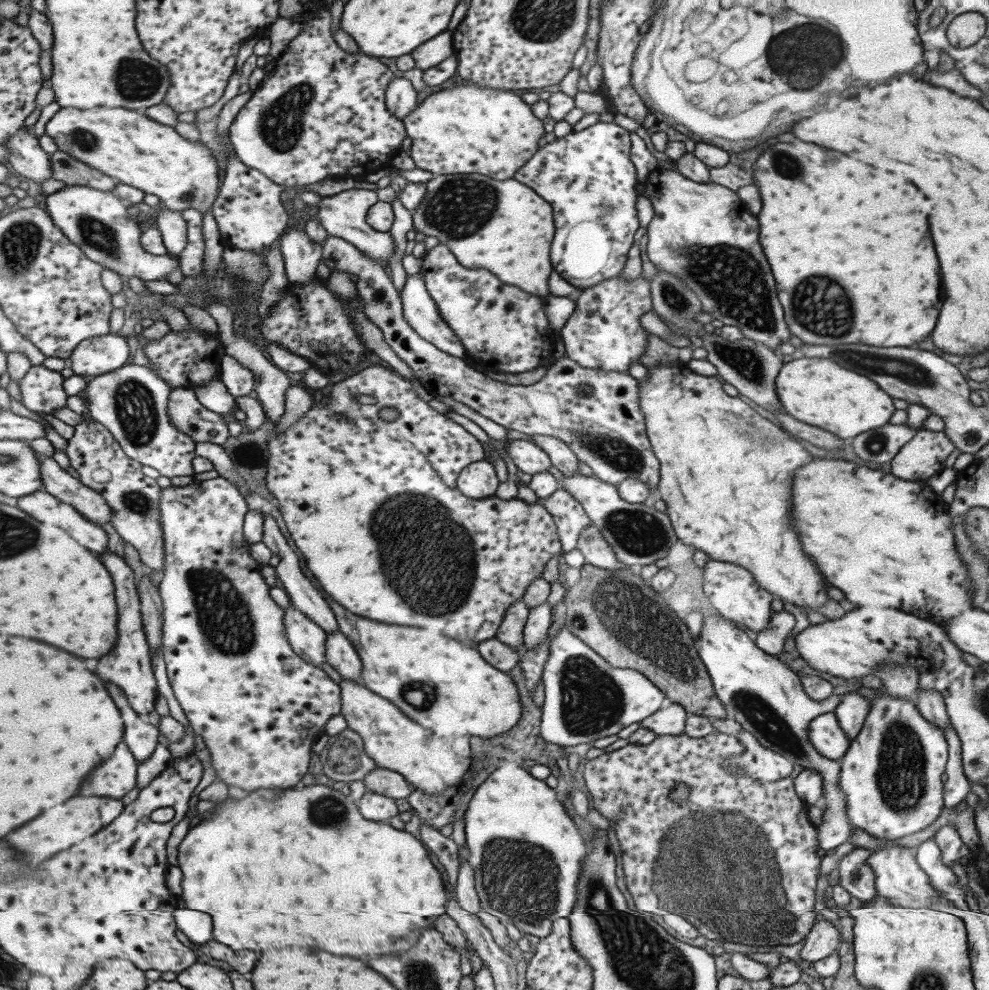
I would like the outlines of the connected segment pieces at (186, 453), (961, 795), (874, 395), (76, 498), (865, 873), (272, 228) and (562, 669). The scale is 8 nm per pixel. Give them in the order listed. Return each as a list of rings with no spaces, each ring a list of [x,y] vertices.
[[[129,364],[112,372],[88,378],[84,389],[91,419],[103,426],[121,450],[143,466],[155,468],[160,476],[193,476],[191,459],[195,458],[195,441],[185,435],[167,417],[167,397],[171,387],[145,366]]]
[[[947,724],[942,732],[947,743],[947,760],[944,768],[947,779],[943,782],[942,802],[947,810],[953,810],[955,806],[964,804],[965,796],[970,791],[969,782],[961,768],[960,742],[955,730]]]
[[[797,355],[791,362],[782,364],[774,379],[774,390],[779,406],[793,418],[804,424],[827,430],[827,433],[833,434],[836,438],[847,441],[857,437],[857,434],[862,434],[865,430],[872,430],[877,426],[887,424],[895,410],[892,406],[892,399],[875,382],[851,370],[845,370],[825,358],[807,358]]]
[[[37,453],[43,490],[63,504],[69,504],[85,520],[103,526],[111,520],[111,507],[95,490],[81,484],[73,473],[61,470],[52,457]]]
[[[856,847],[839,862],[839,886],[861,903],[869,903],[875,898],[874,873],[867,864],[871,851]]]
[[[234,155],[228,159],[222,176],[221,186],[218,188],[216,199],[211,206],[211,214],[216,222],[220,243],[225,247],[235,247],[241,250],[261,251],[271,242],[275,242],[284,233],[287,226],[286,210],[283,208],[281,197],[285,194],[313,191],[321,197],[337,194],[348,189],[355,189],[359,186],[352,177],[341,179],[325,178],[315,184],[307,186],[287,187],[271,182],[258,170],[250,169],[243,165]]]
[[[564,626],[551,640],[546,657],[540,676],[544,700],[539,724],[539,734],[545,742],[571,748],[588,744],[617,734],[628,724],[641,722],[666,702],[665,693],[639,671],[609,665]]]

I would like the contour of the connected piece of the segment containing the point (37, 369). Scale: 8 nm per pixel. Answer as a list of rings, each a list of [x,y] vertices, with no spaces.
[[[42,365],[30,366],[29,371],[19,380],[19,393],[21,393],[21,404],[31,412],[43,412],[53,414],[53,410],[64,407],[67,396],[62,388],[63,379],[60,372],[52,372]]]

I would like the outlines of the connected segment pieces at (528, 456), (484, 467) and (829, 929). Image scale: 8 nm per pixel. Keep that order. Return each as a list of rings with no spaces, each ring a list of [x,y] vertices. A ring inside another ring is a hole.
[[[507,440],[503,445],[505,445],[505,451],[517,470],[525,474],[531,475],[537,474],[537,472],[547,472],[549,466],[552,465],[549,462],[547,453],[544,453],[539,446],[531,442]]]
[[[483,459],[471,462],[459,472],[455,488],[468,498],[483,499],[494,496],[499,483],[493,464]]]
[[[822,919],[816,922],[803,939],[800,958],[807,962],[817,962],[832,954],[840,943],[840,932],[830,922]]]

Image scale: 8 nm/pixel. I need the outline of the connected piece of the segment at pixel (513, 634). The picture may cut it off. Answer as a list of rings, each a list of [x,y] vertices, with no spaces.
[[[515,599],[505,613],[497,627],[494,638],[507,647],[517,649],[517,653],[523,654],[522,630],[528,616],[528,608],[522,599]]]

